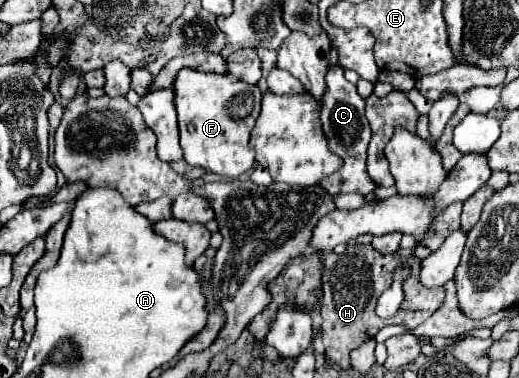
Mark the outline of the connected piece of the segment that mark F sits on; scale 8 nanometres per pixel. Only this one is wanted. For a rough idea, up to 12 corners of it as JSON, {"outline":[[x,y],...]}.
{"outline":[[181,69],[183,159],[237,179],[261,91],[233,75]]}

